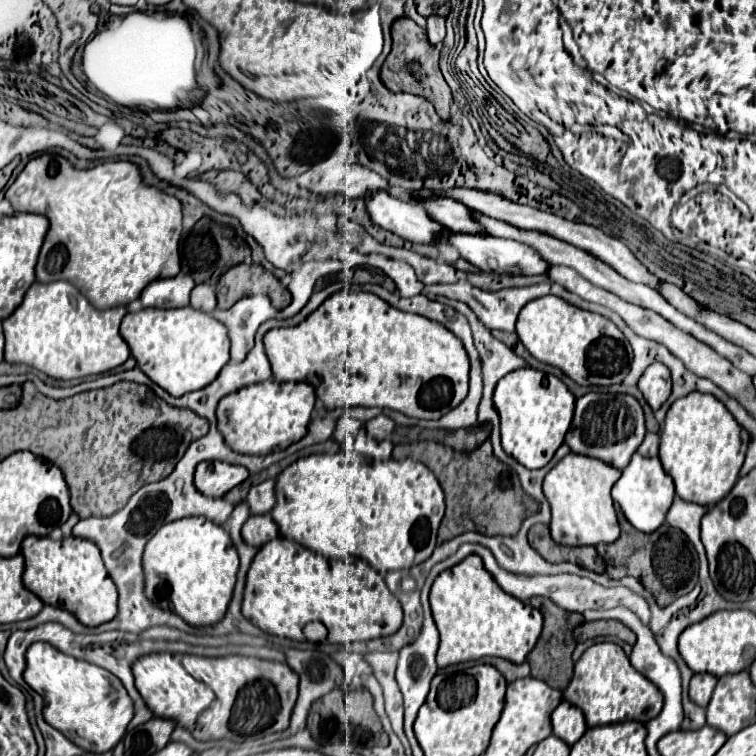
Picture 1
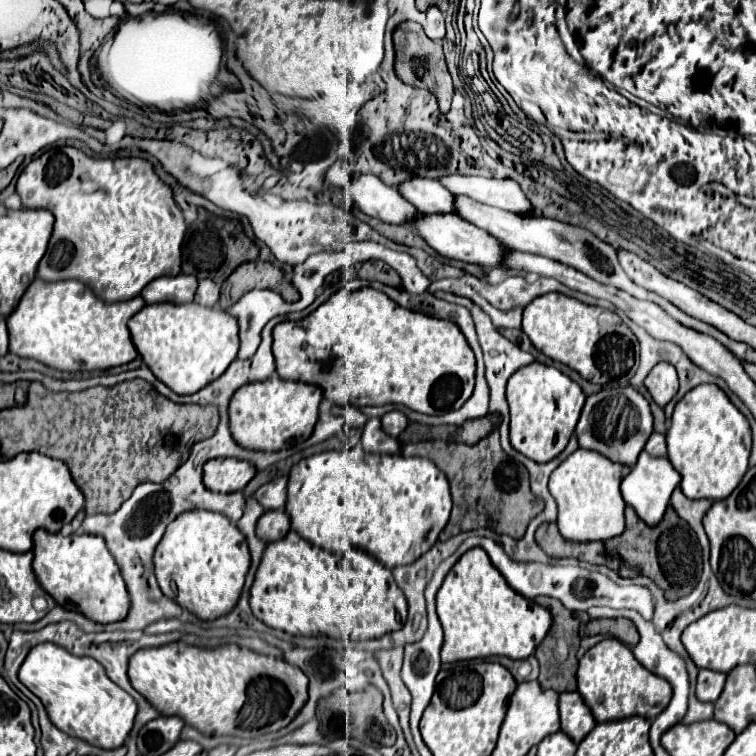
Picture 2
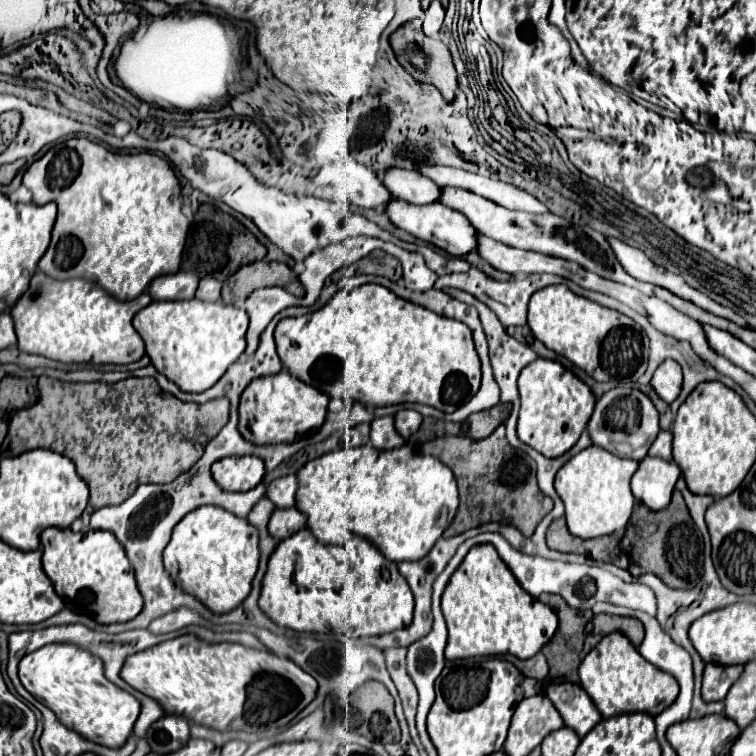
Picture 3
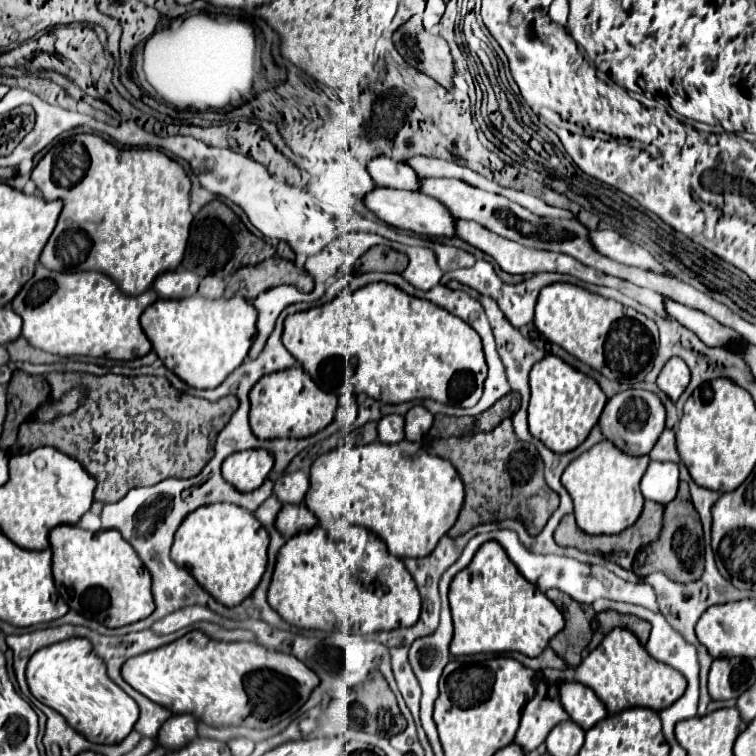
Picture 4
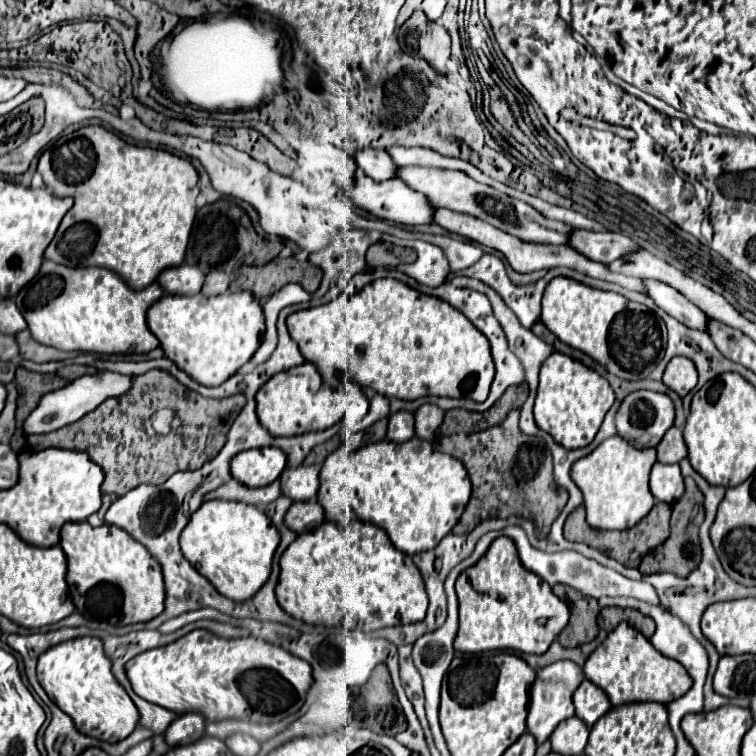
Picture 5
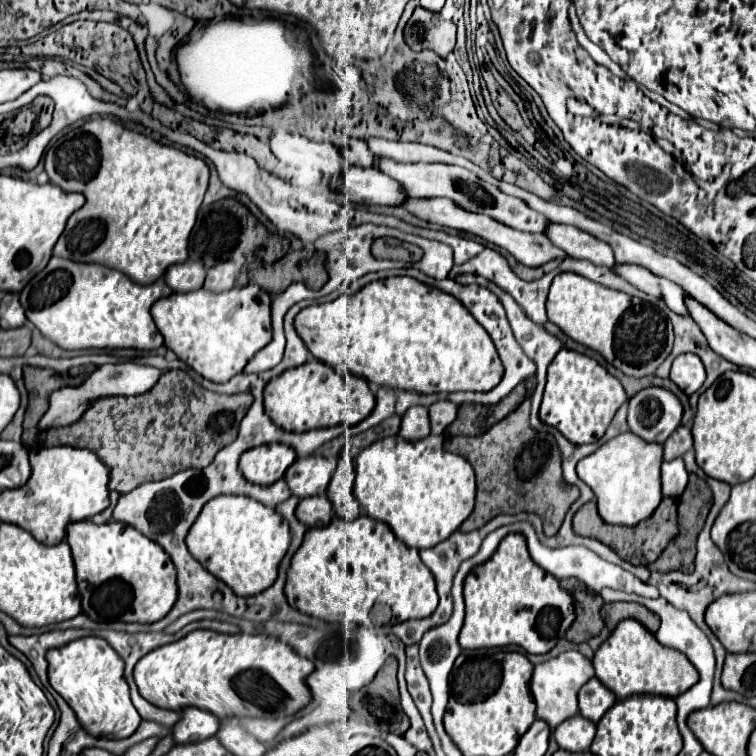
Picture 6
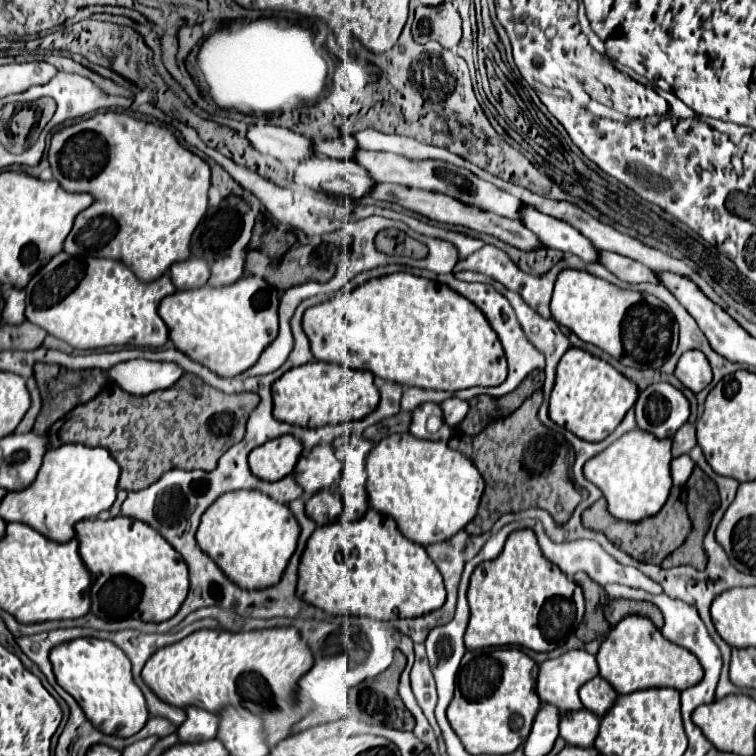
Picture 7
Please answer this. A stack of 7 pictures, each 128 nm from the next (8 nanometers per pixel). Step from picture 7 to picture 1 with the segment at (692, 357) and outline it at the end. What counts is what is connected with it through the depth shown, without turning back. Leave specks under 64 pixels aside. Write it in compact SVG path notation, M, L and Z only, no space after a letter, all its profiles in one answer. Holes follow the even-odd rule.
M660 362L650 364L646 368L646 372L642 374L642 378L638 382L638 388L644 394L650 408L656 412L668 400L668 396L672 392L672 374Z

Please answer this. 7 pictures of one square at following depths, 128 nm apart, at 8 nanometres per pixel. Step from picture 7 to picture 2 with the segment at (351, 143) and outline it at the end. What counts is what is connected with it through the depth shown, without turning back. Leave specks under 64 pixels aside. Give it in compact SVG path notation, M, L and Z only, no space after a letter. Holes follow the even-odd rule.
M414 176L412 180L404 180L404 184L398 186L398 192L414 204L420 214L454 212L454 196L438 180Z

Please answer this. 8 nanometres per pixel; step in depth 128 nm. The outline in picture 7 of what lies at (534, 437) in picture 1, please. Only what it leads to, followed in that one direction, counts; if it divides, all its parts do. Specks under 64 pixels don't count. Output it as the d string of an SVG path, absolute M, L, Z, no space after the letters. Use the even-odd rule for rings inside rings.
M570 348L556 370L556 384L550 394L550 418L588 442L600 442L616 430L626 412L638 400L638 386L608 362L580 348Z

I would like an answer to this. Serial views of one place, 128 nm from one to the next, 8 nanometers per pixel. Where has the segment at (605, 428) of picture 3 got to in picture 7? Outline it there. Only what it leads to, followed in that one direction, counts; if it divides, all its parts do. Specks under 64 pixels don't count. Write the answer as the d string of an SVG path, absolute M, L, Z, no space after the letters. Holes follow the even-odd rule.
M650 384L636 400L638 428L652 432L656 438L672 438L690 416L686 396L672 384Z

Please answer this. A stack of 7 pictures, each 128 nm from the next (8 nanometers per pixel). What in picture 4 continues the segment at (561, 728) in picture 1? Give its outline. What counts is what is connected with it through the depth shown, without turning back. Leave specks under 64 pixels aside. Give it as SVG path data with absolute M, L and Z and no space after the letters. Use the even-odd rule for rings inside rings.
M564 682L560 686L560 700L570 718L580 724L584 730L590 730L596 722L608 716L602 700L584 684Z

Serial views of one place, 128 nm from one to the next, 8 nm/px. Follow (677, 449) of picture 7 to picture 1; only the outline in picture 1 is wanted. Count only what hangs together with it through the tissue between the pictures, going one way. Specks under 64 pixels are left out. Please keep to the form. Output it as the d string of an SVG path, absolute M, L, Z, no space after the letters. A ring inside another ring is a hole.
M648 432L646 438L644 438L644 442L640 444L638 452L640 452L642 456L658 456L658 444L660 444L660 436Z

